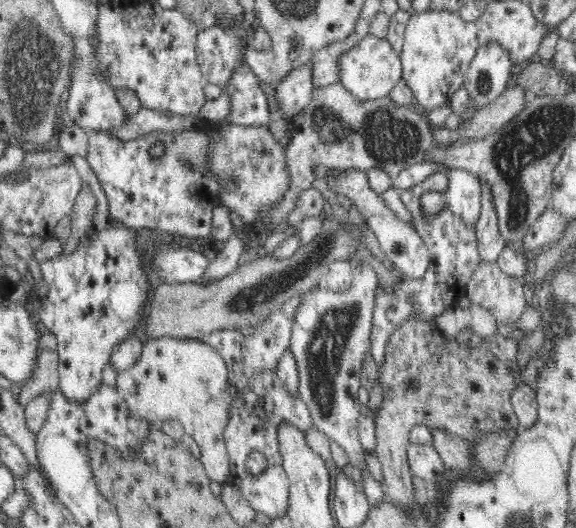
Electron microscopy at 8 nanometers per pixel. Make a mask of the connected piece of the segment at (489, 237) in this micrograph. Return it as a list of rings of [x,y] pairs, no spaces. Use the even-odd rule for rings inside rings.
[[[480,181],[480,187],[482,190],[482,197],[480,197],[482,211],[480,211],[480,220],[476,223],[475,228],[477,246],[481,261],[494,263],[506,247],[506,242],[500,234],[491,187],[483,181]]]

